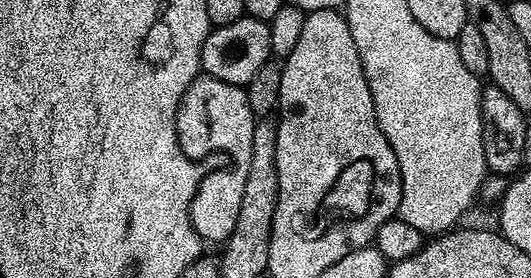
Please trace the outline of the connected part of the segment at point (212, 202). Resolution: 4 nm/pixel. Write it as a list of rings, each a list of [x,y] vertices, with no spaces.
[[[197,76],[182,96],[176,113],[176,138],[180,141],[184,155],[193,160],[201,160],[200,158],[206,157],[207,154],[225,150],[236,165],[236,175],[226,179],[224,186],[199,186],[188,210],[192,217],[192,227],[200,233],[205,243],[227,242],[234,232],[234,224],[238,224],[238,208],[242,204],[244,178],[250,168],[257,121],[257,115],[253,114],[250,108],[247,89],[243,86],[226,84],[217,78]]]

